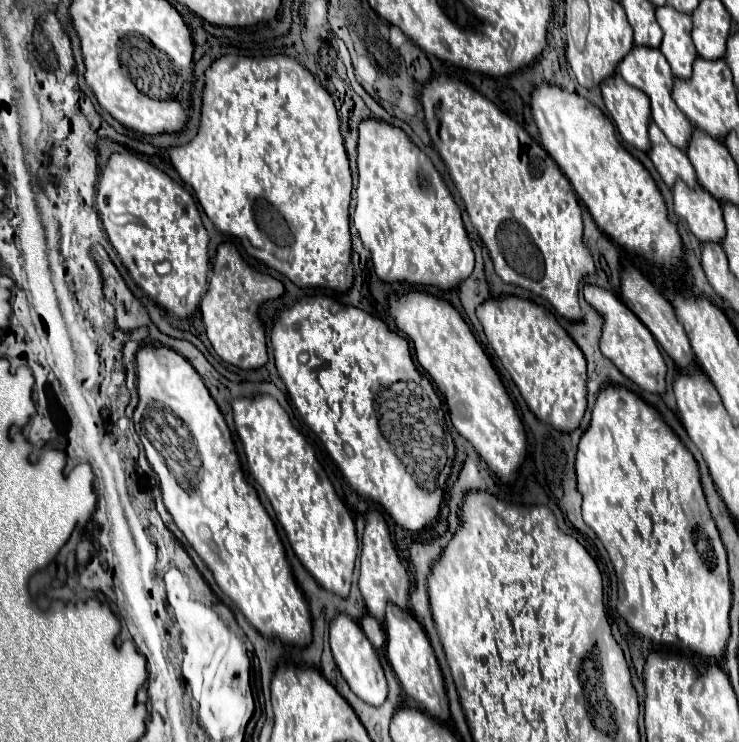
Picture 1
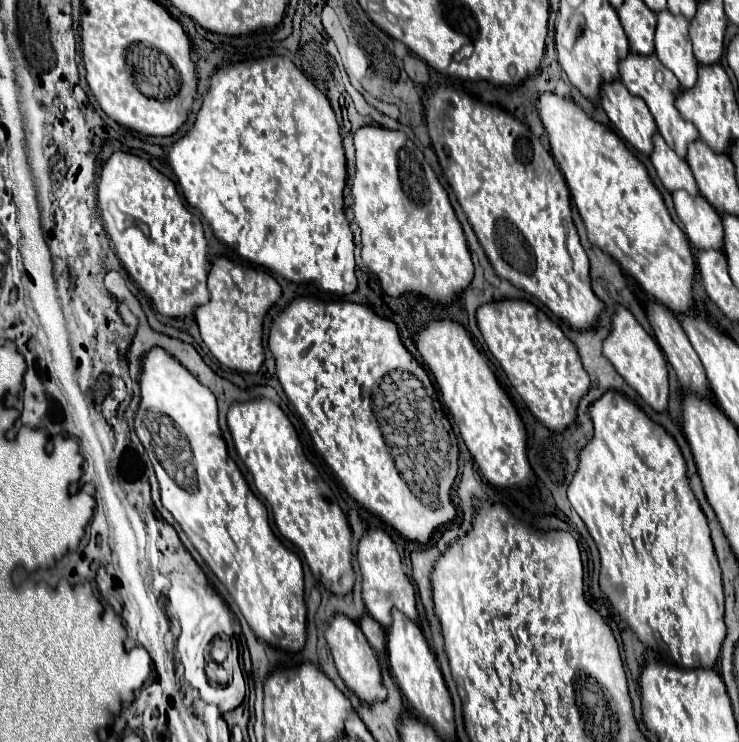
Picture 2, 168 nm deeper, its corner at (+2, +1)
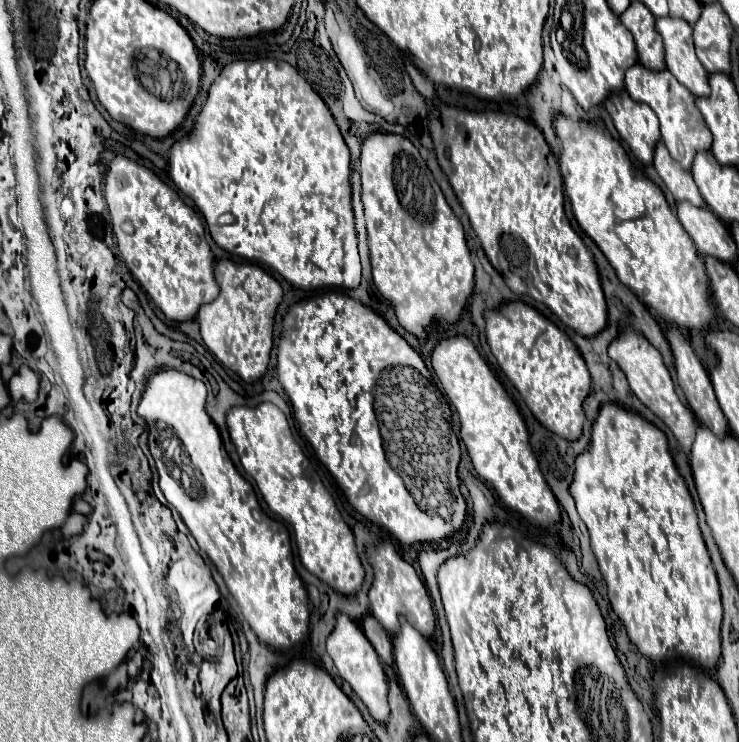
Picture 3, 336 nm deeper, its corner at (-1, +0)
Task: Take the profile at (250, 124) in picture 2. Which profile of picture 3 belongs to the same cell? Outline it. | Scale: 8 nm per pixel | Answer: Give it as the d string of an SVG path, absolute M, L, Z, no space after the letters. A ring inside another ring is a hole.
M259 58L248 61L236 60L226 64L208 90L208 98L198 116L194 132L188 138L176 142L170 150L170 178L184 194L188 194L194 200L194 204L200 208L200 212L206 218L210 236L226 252L260 262L276 270L284 280L288 280L292 286L302 290L316 290L320 286L342 286L350 290L360 284L360 256L356 248L356 230L354 230L354 212L352 212L352 194L350 194L350 152L322 98L288 62Z

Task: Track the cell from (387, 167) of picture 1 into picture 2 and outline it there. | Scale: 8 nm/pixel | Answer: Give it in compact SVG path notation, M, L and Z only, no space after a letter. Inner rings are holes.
M379 125L361 127L355 133L355 149L357 173L351 187L351 199L355 221L361 229L361 257L365 267L379 277L383 291L391 297L415 291L431 301L451 303L471 283L473 261L447 191L439 183L431 167L425 163L415 143L403 131L391 131Z

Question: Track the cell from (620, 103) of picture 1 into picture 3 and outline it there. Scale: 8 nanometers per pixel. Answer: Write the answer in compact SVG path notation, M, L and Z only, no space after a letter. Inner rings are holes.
M626 90L612 94L606 100L606 110L612 116L612 122L620 138L630 146L632 154L644 164L652 164L652 154L656 142L660 140L660 130L656 126L656 114L640 102L632 102Z

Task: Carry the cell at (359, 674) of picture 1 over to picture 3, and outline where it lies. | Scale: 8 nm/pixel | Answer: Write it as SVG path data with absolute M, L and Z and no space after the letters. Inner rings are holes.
M338 614L336 616L336 628L328 636L326 648L328 648L328 654L332 656L332 660L336 664L338 674L352 686L354 694L366 704L370 716L376 722L386 722L386 718L390 716L388 682L386 682L384 668L380 664L380 658L378 658L376 650L372 648L372 644L368 642L368 638L364 636L364 632L346 614Z

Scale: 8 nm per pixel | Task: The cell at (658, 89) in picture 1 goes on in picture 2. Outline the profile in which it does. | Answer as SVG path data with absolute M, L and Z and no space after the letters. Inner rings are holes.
M629 53L625 59L621 59L619 61L619 73L621 73L621 81L625 83L629 93L641 97L647 103L651 115L655 117L657 129L663 135L663 139L667 141L667 145L679 157L685 157L687 155L687 145L691 141L695 141L699 137L699 133L697 133L695 125L685 121L681 117L681 113L675 109L675 105L673 105L675 93L681 89L677 77L673 77L673 73L655 55L639 55L639 53Z

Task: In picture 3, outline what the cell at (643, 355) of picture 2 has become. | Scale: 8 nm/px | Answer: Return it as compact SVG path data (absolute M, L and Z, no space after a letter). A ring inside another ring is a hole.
M622 330L620 338L616 338L612 342L612 346L608 348L608 354L612 354L612 358L616 358L616 362L624 370L628 384L630 384L632 392L640 398L640 402L644 406L648 406L672 430L682 452L690 454L690 446L692 446L692 438L694 438L694 430L696 430L696 418L676 396L670 372L664 366L660 352L654 346L648 346L648 342L644 342L644 338L640 338L640 334L636 334L634 330Z

